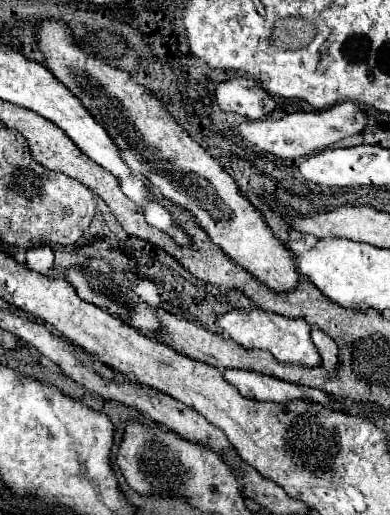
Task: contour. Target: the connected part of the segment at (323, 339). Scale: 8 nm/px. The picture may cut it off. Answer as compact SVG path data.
M312 330L312 342L318 348L320 356L322 356L322 368L324 370L334 370L338 364L338 346L336 342L322 330Z

